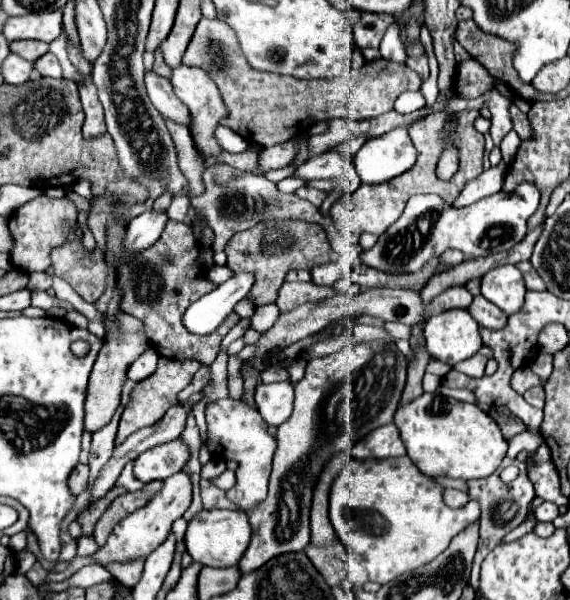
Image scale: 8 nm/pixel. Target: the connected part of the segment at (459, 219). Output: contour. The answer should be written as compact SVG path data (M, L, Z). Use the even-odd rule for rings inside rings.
M523 183L513 193L495 193L467 207L453 207L439 195L415 195L407 201L403 215L379 235L375 247L361 253L367 267L385 273L415 273L429 259L441 257L445 249L459 249L469 259L509 251L527 235L527 219L539 205L537 187Z

